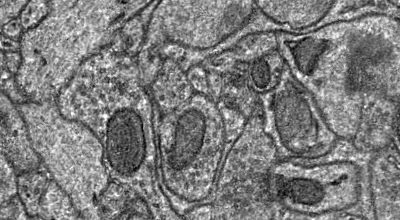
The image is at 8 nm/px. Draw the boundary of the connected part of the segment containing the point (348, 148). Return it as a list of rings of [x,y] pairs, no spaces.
[[[338,138],[337,141],[335,142],[334,146],[332,149],[319,157],[315,158],[308,158],[308,157],[292,157],[287,160],[282,160],[282,161],[290,161],[294,164],[303,166],[303,167],[313,167],[313,166],[318,166],[318,165],[326,165],[326,164],[331,164],[335,162],[350,162],[354,164],[359,171],[359,178],[358,178],[358,183],[361,181],[361,174],[366,173],[366,165],[371,166],[371,162],[375,159],[375,157],[378,155],[379,151],[361,151],[357,149],[352,140],[344,139],[344,138]]]

